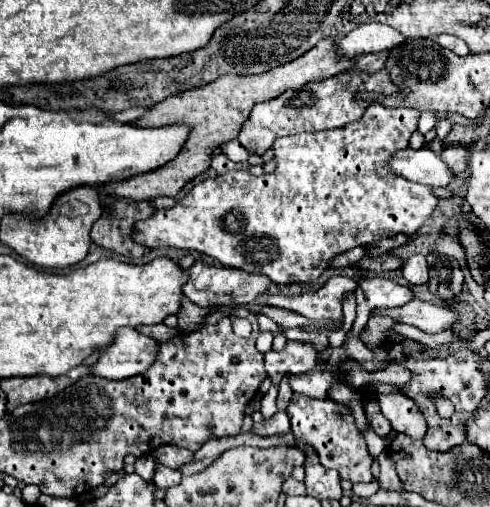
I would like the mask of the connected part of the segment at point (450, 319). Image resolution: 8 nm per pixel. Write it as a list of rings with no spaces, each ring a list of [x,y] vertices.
[[[412,299],[410,303],[390,309],[390,311],[380,311],[384,315],[390,315],[392,319],[398,319],[400,323],[414,325],[426,333],[440,333],[444,329],[450,329],[454,321],[458,321],[458,313],[452,313],[448,305],[442,303],[428,303],[420,299]]]

